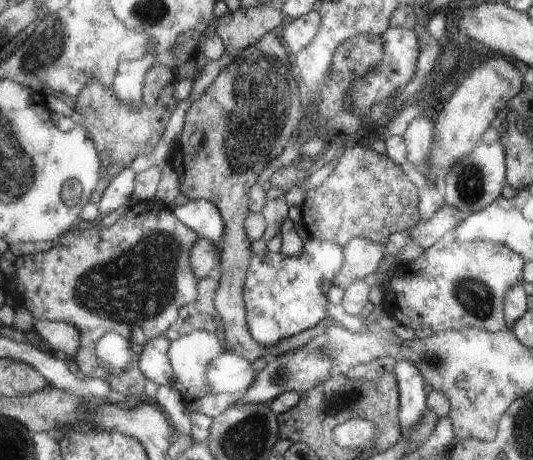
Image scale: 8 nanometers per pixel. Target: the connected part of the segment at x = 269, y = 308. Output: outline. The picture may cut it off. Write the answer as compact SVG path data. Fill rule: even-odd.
M309 237L303 241L302 252L295 256L270 253L264 250L253 255L243 281L243 308L246 313L246 328L254 341L266 349L291 335L308 330L317 325L324 317L327 299L321 290L322 284L331 282L343 262L343 248L332 242Z

